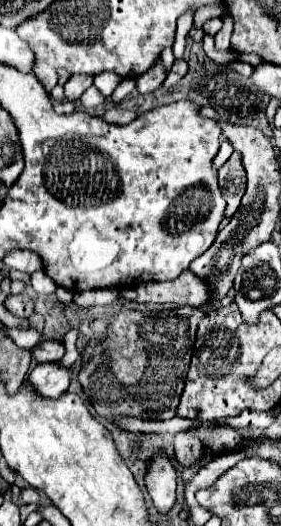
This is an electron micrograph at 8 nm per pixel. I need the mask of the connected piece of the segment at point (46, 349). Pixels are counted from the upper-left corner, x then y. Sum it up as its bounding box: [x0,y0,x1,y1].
[32,341,64,363]

